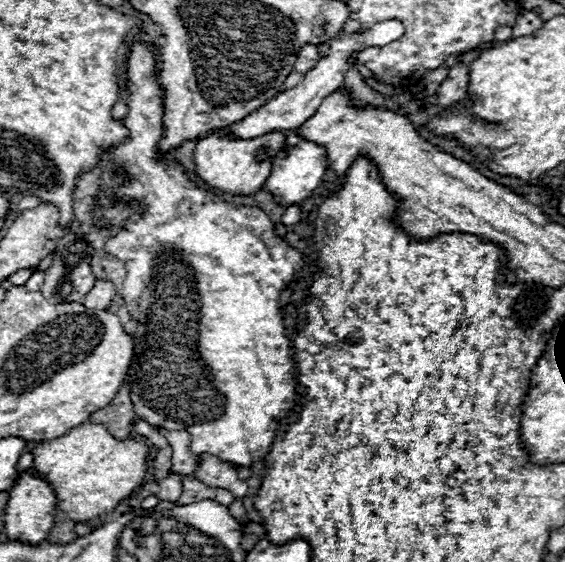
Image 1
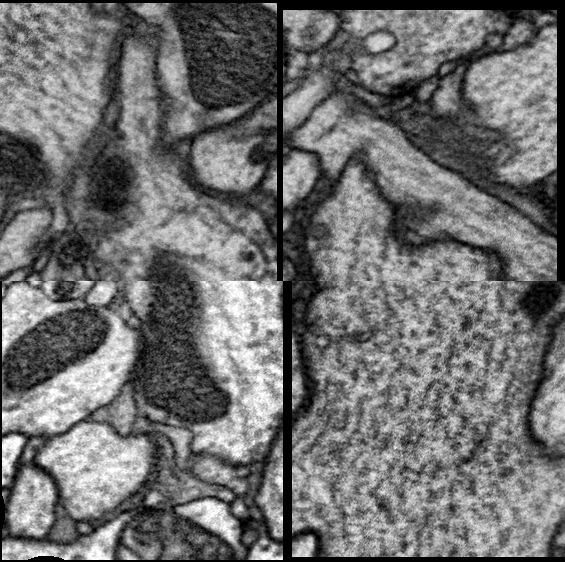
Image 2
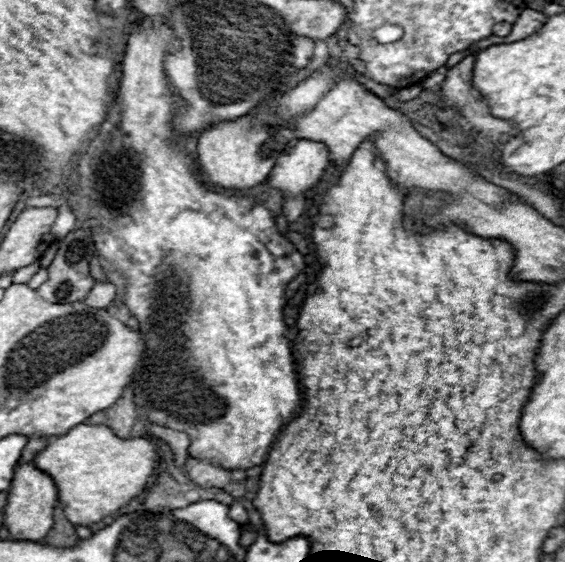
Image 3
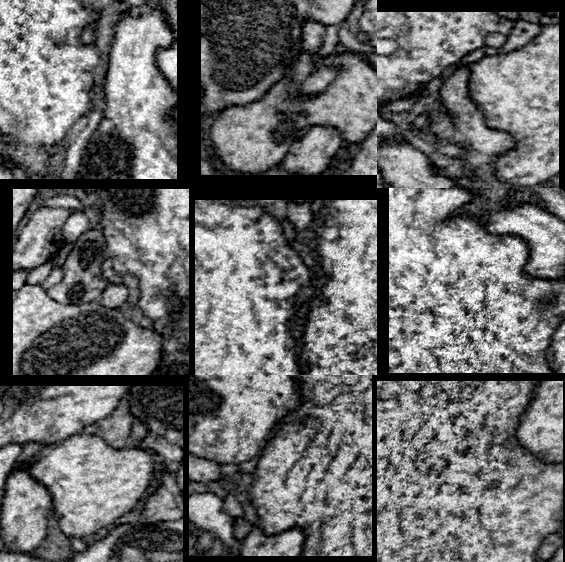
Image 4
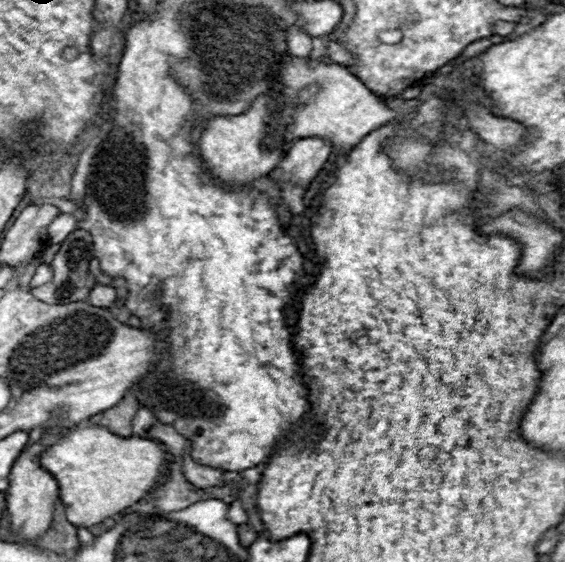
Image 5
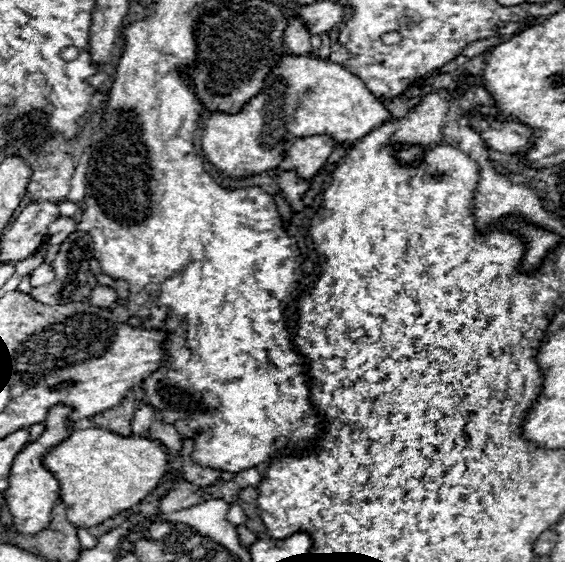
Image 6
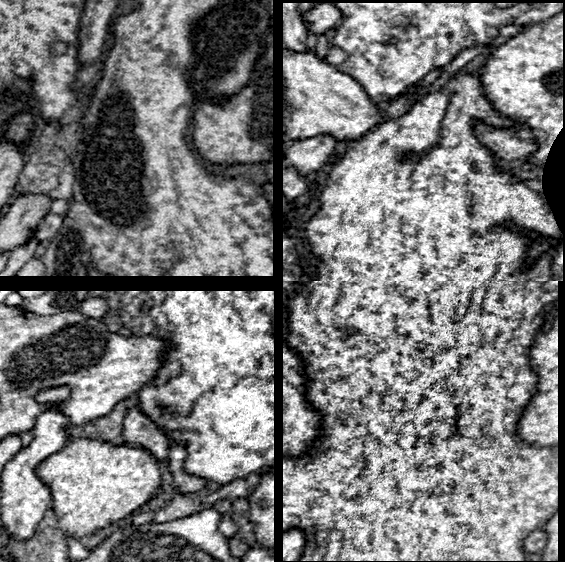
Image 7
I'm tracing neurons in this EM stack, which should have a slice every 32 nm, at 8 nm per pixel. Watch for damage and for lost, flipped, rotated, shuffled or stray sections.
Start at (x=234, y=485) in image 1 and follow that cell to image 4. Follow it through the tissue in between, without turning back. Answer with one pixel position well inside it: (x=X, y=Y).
(x=197, y=468)

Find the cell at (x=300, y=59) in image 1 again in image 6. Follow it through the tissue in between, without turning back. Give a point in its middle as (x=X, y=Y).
(x=298, y=40)

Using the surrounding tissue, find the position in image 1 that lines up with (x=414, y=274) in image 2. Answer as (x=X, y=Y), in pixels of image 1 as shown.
(x=422, y=265)

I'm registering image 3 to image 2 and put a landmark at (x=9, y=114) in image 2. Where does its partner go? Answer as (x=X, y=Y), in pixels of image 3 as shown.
(x=15, y=112)

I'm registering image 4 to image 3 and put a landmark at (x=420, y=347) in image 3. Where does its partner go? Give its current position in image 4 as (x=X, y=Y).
(x=432, y=345)

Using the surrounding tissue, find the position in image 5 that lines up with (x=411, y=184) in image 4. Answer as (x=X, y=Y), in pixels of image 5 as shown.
(x=417, y=172)

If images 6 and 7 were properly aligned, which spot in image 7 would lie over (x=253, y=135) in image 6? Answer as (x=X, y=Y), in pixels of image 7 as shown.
(x=243, y=130)

